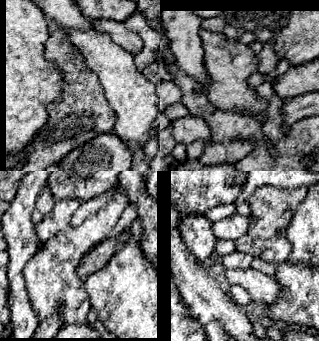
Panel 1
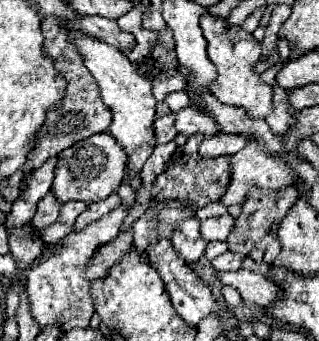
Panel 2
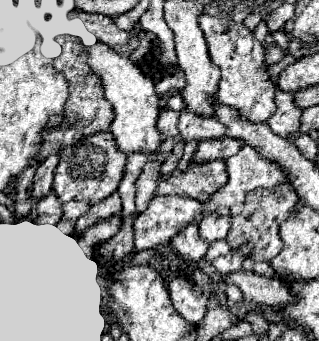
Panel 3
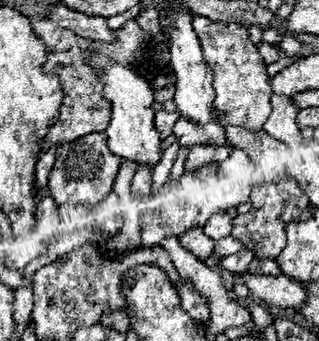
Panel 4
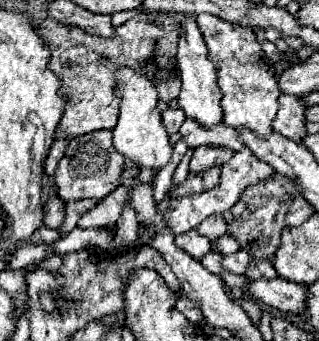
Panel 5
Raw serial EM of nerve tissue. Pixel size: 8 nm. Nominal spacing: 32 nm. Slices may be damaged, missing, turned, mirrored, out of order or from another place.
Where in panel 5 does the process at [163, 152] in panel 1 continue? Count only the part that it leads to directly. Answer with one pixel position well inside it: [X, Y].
[172, 119]

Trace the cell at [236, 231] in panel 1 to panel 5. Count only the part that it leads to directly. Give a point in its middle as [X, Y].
[214, 227]

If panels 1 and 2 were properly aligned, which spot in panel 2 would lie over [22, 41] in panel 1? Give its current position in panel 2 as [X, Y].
[16, 41]

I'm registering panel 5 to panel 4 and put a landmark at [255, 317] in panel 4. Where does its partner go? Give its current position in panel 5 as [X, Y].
[249, 319]

